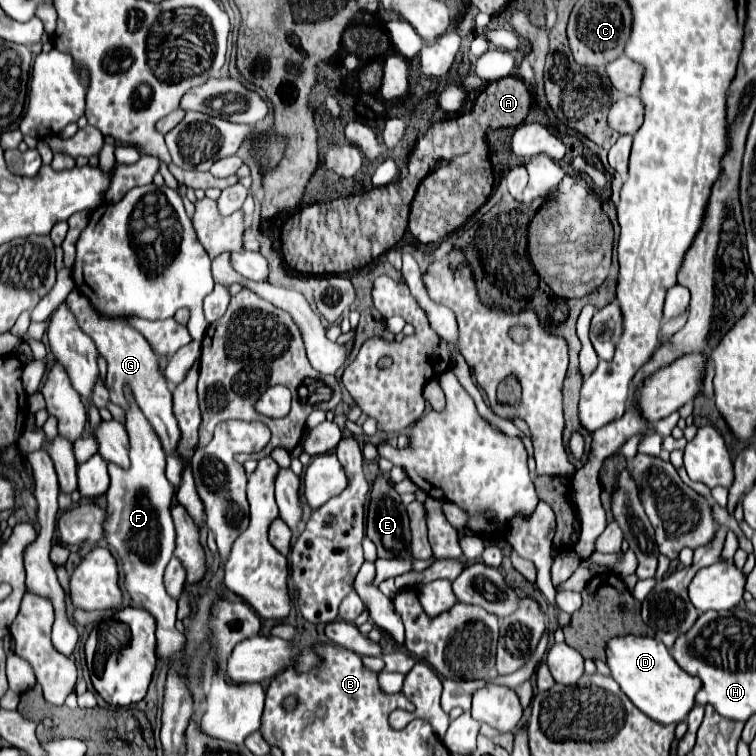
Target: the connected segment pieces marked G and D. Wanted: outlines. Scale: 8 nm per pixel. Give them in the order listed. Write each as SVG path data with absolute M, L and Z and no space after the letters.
M72 290L66 298L66 306L70 306L70 312L74 314L80 330L90 336L98 348L98 352L106 358L108 362L108 390L110 390L110 402L120 406L120 408L130 408L130 400L124 394L124 388L128 386L134 402L138 404L138 408L142 410L142 414L146 416L146 420L152 424L154 432L158 434L160 442L162 442L162 450L166 454L172 456L180 456L178 454L178 444L182 438L182 432L178 428L178 420L174 416L172 410L172 392L168 388L168 382L164 378L164 372L160 368L158 356L152 352L150 344L142 338L142 334L138 334L134 328L126 326L126 322L122 318L110 320L110 318L100 318L98 312L92 308L90 300L80 294L78 290Z
M624 636L612 638L606 648L606 664L612 670L612 678L620 684L622 692L640 708L646 716L660 724L678 724L696 706L696 694L702 682L684 672L672 658L666 646L648 636Z

